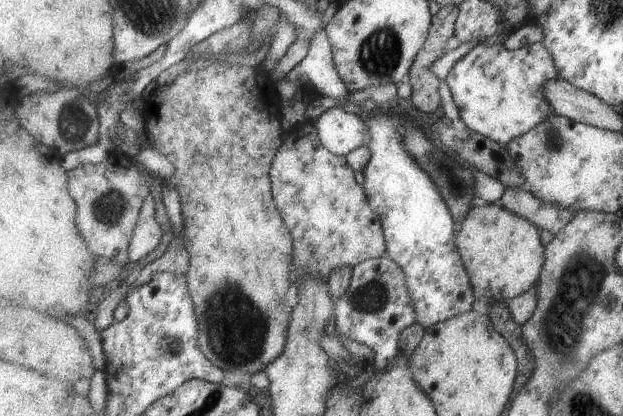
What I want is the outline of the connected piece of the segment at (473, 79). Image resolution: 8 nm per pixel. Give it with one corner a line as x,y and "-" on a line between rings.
543,42
515,51
508,50
508,47
503,44
486,43
478,44
460,62
457,62
447,81
461,112
461,120
467,125
467,128
505,146
518,136
536,128
540,122
544,122
553,113
552,104
544,94
544,86
548,80
559,78
560,69
556,66
554,56

